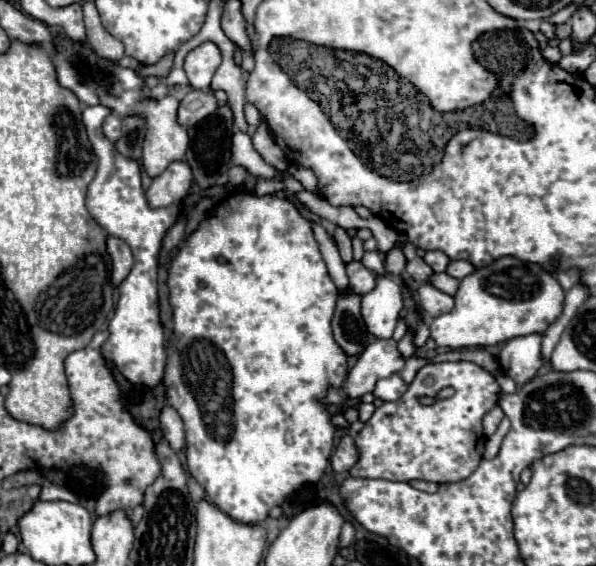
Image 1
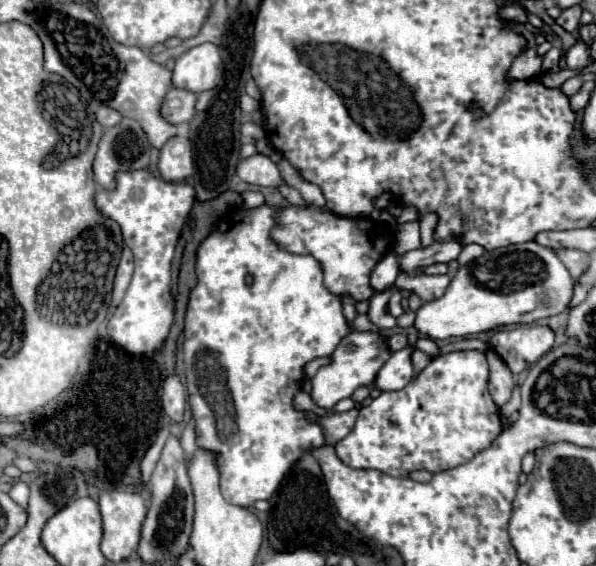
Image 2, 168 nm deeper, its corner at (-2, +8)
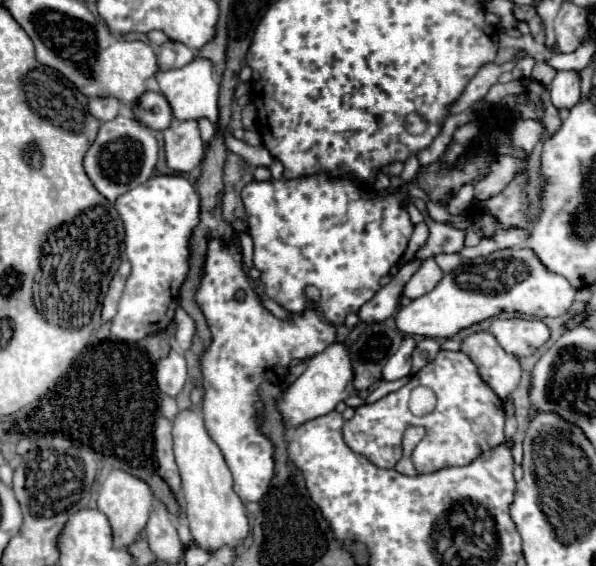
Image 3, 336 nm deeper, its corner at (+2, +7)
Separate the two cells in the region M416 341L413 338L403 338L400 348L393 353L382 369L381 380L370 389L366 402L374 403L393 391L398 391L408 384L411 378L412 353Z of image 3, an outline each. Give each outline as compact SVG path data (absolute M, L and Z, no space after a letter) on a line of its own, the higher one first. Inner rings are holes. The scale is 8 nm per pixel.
M403 338L400 348L393 353L382 369L381 380L396 381L401 377L411 376L412 353L416 341L413 338Z
M411 376L401 377L396 381L379 380L378 384L374 385L374 387L370 389L366 402L374 403L379 399L382 399L382 397L385 397L389 393L392 393L393 391L398 391L398 389L401 389L401 387L404 387L404 385L410 382L410 378Z

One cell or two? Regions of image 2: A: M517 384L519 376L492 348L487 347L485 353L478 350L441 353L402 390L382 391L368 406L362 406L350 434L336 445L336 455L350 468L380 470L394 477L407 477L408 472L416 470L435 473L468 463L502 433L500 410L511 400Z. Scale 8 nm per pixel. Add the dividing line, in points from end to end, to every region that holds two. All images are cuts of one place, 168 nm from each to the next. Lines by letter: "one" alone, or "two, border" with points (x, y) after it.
A: two, border (485, 353), (488, 365), (487, 390), (490, 397), (500, 408)

